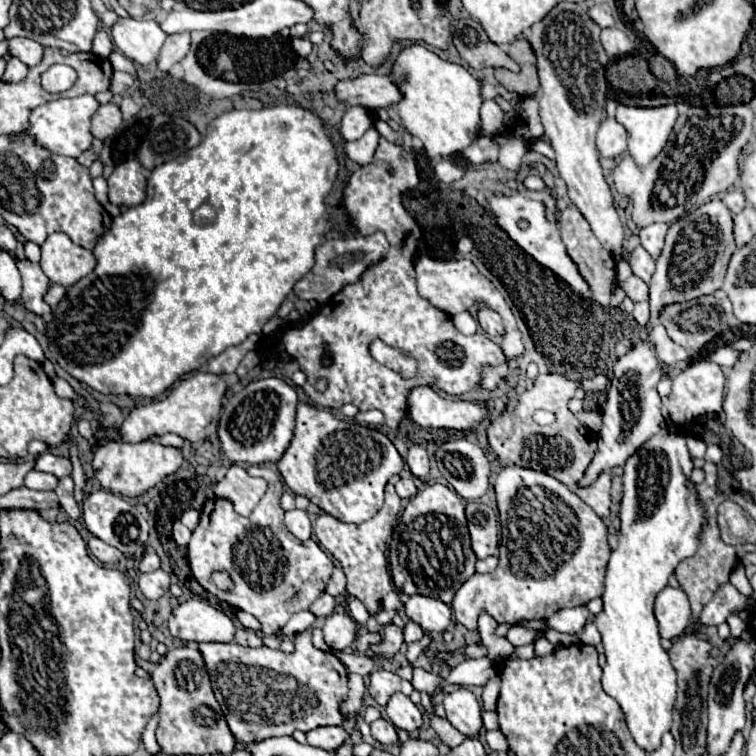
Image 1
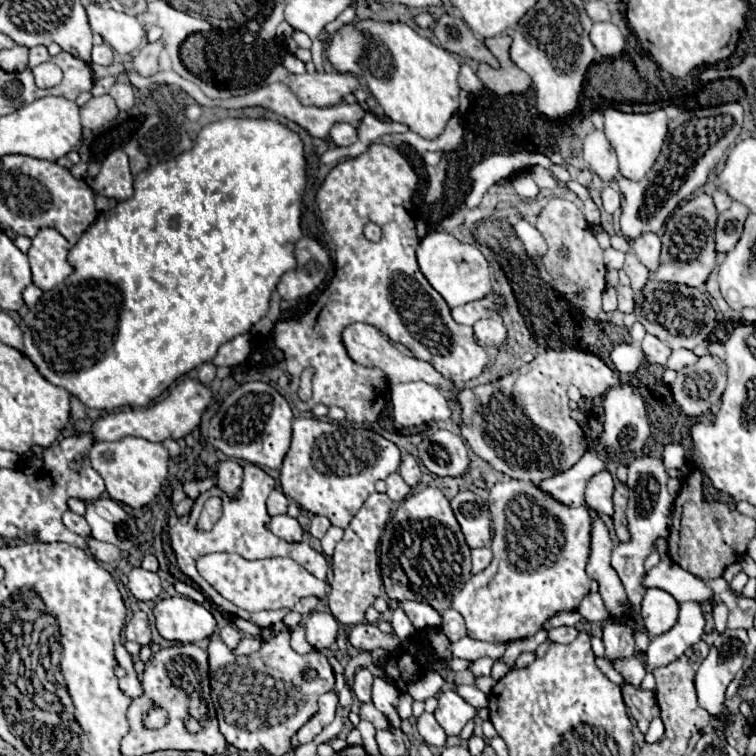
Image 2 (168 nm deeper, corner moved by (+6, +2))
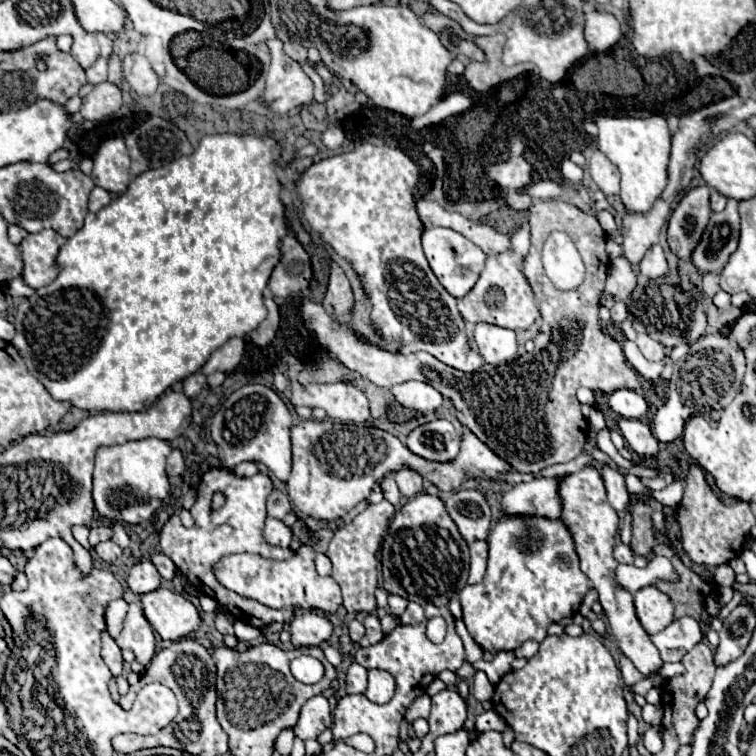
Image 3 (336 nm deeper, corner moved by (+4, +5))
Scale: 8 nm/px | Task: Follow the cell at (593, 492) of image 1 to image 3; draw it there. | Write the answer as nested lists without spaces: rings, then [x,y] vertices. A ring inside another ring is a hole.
[[[603,467],[601,473],[603,473],[605,489],[607,489],[607,499],[609,499],[609,503],[613,505],[613,509],[615,509],[615,511],[627,509],[629,499],[631,499],[631,493],[627,491],[625,477],[623,477],[621,473],[609,469],[609,467]]]

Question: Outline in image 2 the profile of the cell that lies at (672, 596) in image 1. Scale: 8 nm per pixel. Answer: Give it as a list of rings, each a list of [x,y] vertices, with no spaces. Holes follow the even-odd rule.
[[[649,588],[641,602],[641,620],[649,634],[659,636],[671,630],[679,616],[677,600],[659,588]]]

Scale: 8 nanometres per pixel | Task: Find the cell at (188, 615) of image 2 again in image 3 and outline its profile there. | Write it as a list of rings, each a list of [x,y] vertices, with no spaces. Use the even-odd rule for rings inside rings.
[[[155,589],[141,595],[145,619],[165,641],[177,641],[199,629],[199,611],[183,595],[171,589]]]

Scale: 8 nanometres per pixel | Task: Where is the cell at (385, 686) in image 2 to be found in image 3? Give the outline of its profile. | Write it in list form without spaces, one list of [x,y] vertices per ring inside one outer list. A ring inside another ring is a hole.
[[[369,669],[367,671],[367,691],[365,697],[373,703],[387,703],[391,701],[391,697],[395,695],[395,679],[391,677],[391,673],[383,671],[383,669]]]

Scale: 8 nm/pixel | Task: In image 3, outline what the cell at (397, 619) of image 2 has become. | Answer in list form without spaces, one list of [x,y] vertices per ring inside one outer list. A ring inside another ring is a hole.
[[[389,595],[389,609],[391,609],[391,613],[395,615],[395,617],[399,617],[403,611],[405,611],[405,607],[407,607],[407,599],[403,599],[403,597],[399,597],[399,595]]]

